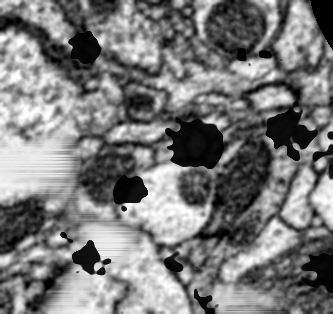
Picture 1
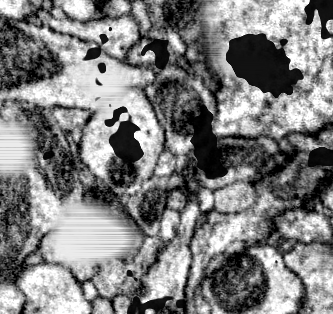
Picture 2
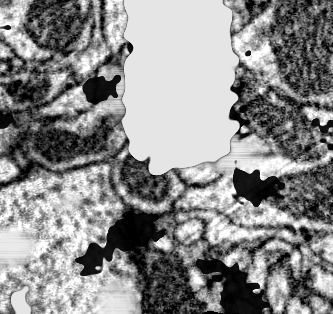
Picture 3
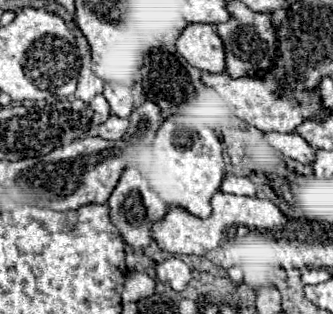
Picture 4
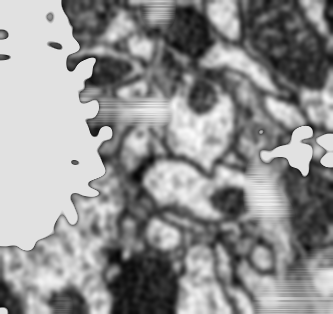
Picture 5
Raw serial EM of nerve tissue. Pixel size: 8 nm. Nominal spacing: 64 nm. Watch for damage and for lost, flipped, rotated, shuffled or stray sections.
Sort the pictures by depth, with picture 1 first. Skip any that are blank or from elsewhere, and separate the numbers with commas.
1, 2, 3, 4, 5

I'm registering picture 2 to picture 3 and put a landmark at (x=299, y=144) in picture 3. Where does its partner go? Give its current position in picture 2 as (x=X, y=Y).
(x=23, y=110)

